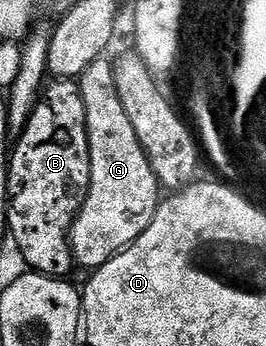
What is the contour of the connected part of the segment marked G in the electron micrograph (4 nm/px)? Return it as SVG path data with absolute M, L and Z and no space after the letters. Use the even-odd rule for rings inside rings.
M100 57L79 76L89 142L89 193L67 231L67 247L78 268L102 267L141 236L157 211L155 169L139 145L135 129L115 89L113 63Z

